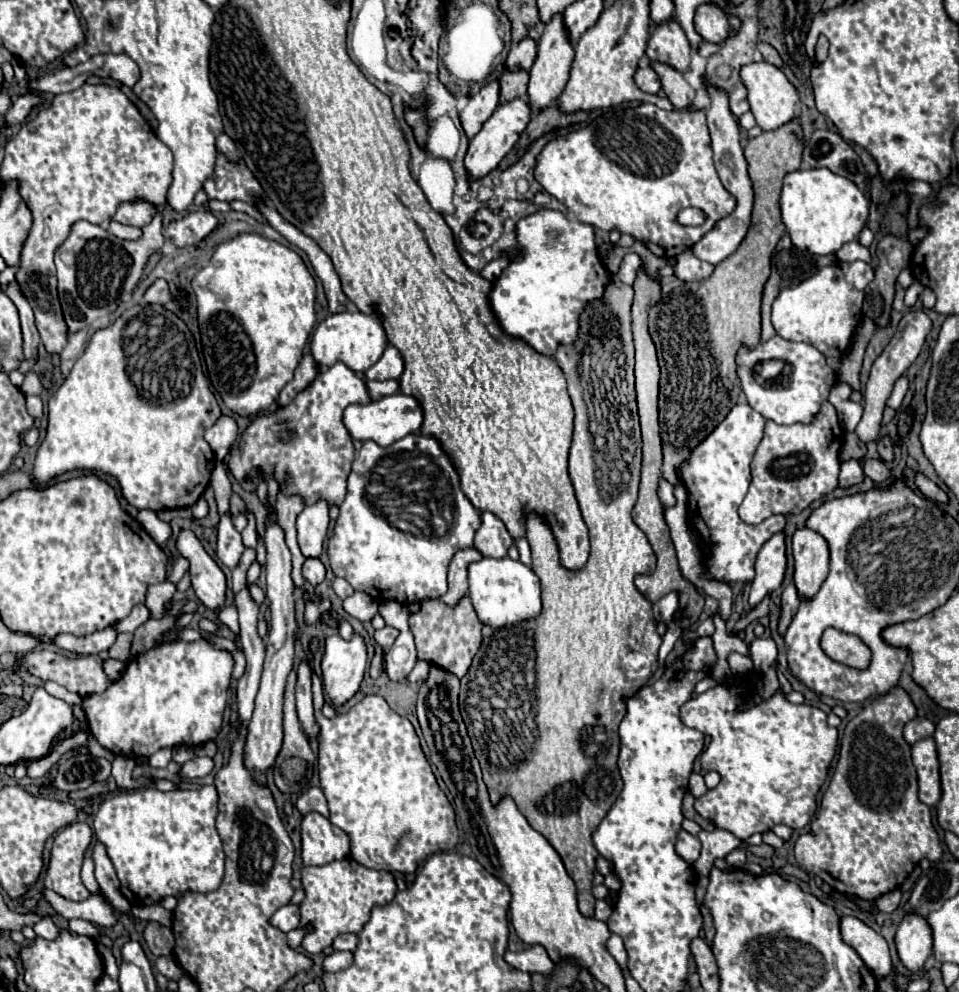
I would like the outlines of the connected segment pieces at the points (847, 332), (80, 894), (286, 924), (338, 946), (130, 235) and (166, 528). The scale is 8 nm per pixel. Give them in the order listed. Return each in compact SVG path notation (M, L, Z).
M835 262L821 268L809 280L783 288L773 302L771 322L775 332L791 342L813 344L823 356L843 356L851 342L857 324L861 322L863 288L873 280L873 268L865 262Z
M85 822L67 826L55 836L49 868L45 874L45 886L51 886L53 892L67 900L85 900L91 896L79 878L91 836L93 832Z
M285 904L281 906L271 918L269 922L279 928L281 932L289 932L293 928L299 926L299 906L293 906L293 904Z
M341 934L337 940L333 940L335 950L353 950L357 946L357 936L355 934Z
M113 220L109 222L107 230L109 230L113 236L121 238L121 240L139 240L139 238L141 238L141 228L125 226L125 224L119 224L119 222L113 222Z
M141 510L137 514L137 520L143 524L143 528L149 532L149 536L163 548L167 546L171 538L171 526L167 522L161 522L153 510Z

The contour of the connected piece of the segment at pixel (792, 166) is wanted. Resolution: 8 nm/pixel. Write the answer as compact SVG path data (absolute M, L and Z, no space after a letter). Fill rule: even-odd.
M793 120L773 132L761 132L757 138L749 140L745 158L753 180L755 206L747 238L735 254L715 266L715 272L709 278L675 288L649 310L649 334L661 364L661 478L673 486L681 484L681 464L689 460L689 452L705 440L705 436L709 436L737 404L741 394L741 382L735 372L737 350L743 344L757 346L761 342L761 292L769 278L771 254L785 232L779 210L781 182L785 174L799 170L801 164L803 142L797 136L801 134L799 130L799 122ZM745 260L753 260L753 264L743 264Z

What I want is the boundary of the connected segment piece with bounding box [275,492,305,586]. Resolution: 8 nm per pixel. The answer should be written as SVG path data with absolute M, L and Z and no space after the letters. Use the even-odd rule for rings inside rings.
M279 492L277 494L277 506L275 508L277 508L279 524L285 530L287 546L289 546L289 550L293 554L293 582L295 582L295 586L301 586L303 584L301 566L305 562L305 556L301 554L301 550L297 546L297 540L295 540L295 518L305 508L305 500L303 500L303 496L297 496L297 494L287 496L287 494Z

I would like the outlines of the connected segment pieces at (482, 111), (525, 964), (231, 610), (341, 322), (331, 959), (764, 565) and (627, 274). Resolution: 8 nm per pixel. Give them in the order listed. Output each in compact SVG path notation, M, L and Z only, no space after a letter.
M491 80L469 100L465 110L461 112L461 126L465 134L473 138L481 130L483 122L495 112L497 106L499 106L499 80Z
M539 944L527 948L527 950L521 950L521 952L505 952L505 960L517 968L517 970L523 970L523 972L541 972L541 974L551 974L553 970L553 962L551 958L547 956L545 948L541 948Z
M223 606L218 612L217 616L219 620L227 625L231 631L236 636L236 645L237 647L243 651L243 648L241 646L240 642L240 628L239 628L239 622L238 622L238 611L236 607L233 606Z
M373 308L371 314L363 314L357 310L331 314L315 328L313 342L311 342L311 354L317 364L333 366L335 362L343 362L353 372L365 372L381 358L381 352L385 348L387 348L387 336L383 328L383 314L377 308Z
M333 952L331 956L323 958L323 970L325 972L339 972L349 968L353 962L353 954L351 952Z
M783 532L775 534L771 540L763 544L755 564L755 578L751 582L749 592L749 606L755 608L767 594L775 592L783 584L785 574L785 536Z
M625 254L625 258L621 260L621 266L619 266L619 272L617 272L621 282L633 284L635 282L635 274L641 268L641 264L643 262L641 262L641 258L637 254Z

